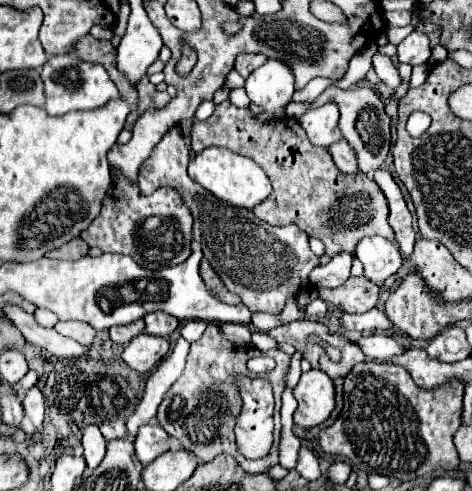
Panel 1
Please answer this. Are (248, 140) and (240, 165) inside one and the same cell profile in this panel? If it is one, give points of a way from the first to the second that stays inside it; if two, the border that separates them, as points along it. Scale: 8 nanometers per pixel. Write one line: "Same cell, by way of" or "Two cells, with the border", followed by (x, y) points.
Two cells, with the border (204, 150), (209, 147), (227, 148), (232, 150), (232, 152), (237, 152), (242, 156), (251, 158), (258, 166), (264, 169), (273, 188)

